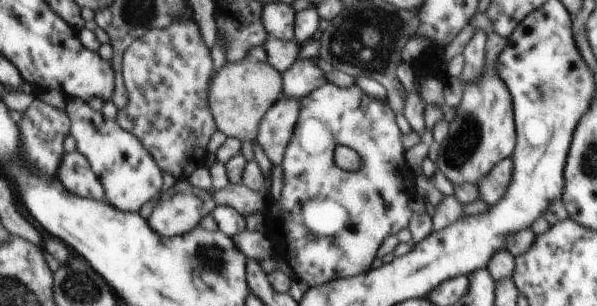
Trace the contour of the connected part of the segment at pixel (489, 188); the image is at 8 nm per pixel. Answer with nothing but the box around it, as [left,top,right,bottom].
[476,158,513,206]

